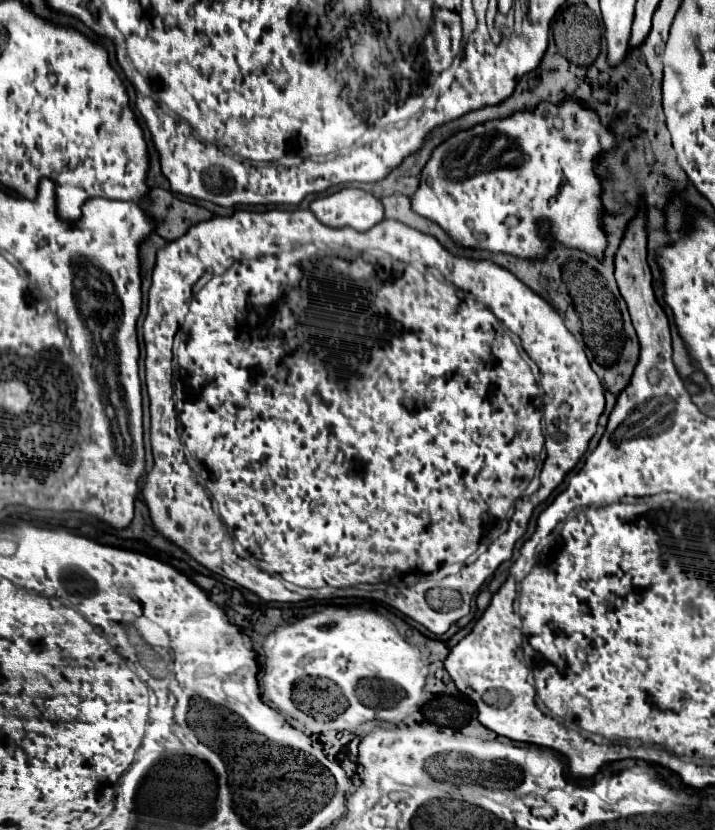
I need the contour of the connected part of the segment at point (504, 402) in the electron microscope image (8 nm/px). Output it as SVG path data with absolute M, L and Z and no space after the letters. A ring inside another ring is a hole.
M273 209L273 211L265 211L265 213L255 213L255 211L235 211L231 217L213 217L213 219L209 219L209 221L197 223L197 225L195 225L195 227L191 227L191 229L189 229L181 239L167 243L167 245L165 245L163 249L159 249L159 253L157 253L157 265L155 265L155 271L153 271L153 283L151 283L151 289L149 289L149 309L147 309L147 317L145 317L145 323L143 323L143 337L145 337L145 351L147 351L147 357L145 357L145 383L147 383L147 393L149 393L149 399L151 399L151 449L153 449L153 461L155 461L155 467L153 467L153 471L149 473L147 483L145 483L145 487L143 487L143 495L145 495L145 501L147 501L147 505L149 505L151 521L153 521L155 529L157 529L165 539L169 539L171 543L175 543L175 545L177 545L177 547L181 547L183 551L187 551L187 553L189 553L197 563L201 563L203 567L207 567L209 571L213 571L213 573L217 573L217 575L221 575L221 577L227 577L227 579L235 581L237 585L241 585L241 587L245 587L247 591L255 593L255 595L257 595L259 599L263 599L263 601L297 603L297 601L305 601L308 599L333 599L334 596L335 598L342 598L342 596L343 598L348 598L348 589L356 588L353 589L353 597L361 597L361 599L370 602L374 602L375 600L377 602L387 603L387 605L391 605L393 609L401 611L403 615L411 617L413 621L421 623L423 627L427 627L431 633L437 633L437 635L445 633L445 631L447 631L455 621L459 621L461 617L465 617L465 615L469 613L469 603L471 603L473 593L483 585L483 581L485 581L489 575L493 575L493 571L495 571L503 561L511 559L511 553L513 553L515 541L518 541L517 539L525 533L525 529L527 529L527 523L529 523L529 517L531 517L533 509L535 509L539 503L543 503L543 501L551 495L551 491L553 491L555 487L559 487L559 485L563 483L565 475L567 475L567 473L577 465L577 461L581 459L581 455L587 451L587 445L589 445L591 437L595 435L599 415L603 413L603 407L605 407L603 385L601 385L599 377L595 375L595 371L591 371L591 365L589 365L589 361L587 361L587 355L585 355L583 347L575 341L575 337L571 335L571 331L565 327L565 323L563 323L561 315L555 311L555 307L551 307L551 305L549 305L541 295L537 295L533 289L529 289L529 287L527 287L519 277L515 277L511 271L503 269L503 267L499 267L497 263L487 261L487 259L481 259L481 261L479 261L479 259L471 259L471 257L457 257L457 255L449 253L449 251L447 251L447 249L445 249L445 247L443 247L443 245L441 245L433 235L425 235L425 233L421 233L421 231L415 231L413 227L407 227L405 223L387 221L387 219L385 219L385 221L381 221L379 225L375 225L373 229L365 231L365 233L359 233L359 231L355 231L355 229L350 229L350 227L343 227L340 229L325 227L323 223L319 223L319 219L317 219L309 209L295 209L295 211L281 211L281 209ZM210 257L222 257L222 273L221 275L213 275L213 277L207 281L207 285L201 289L201 287L197 286L197 282L201 277L203 277L203 273L207 271L207 265L203 263L205 263L205 260L209 260ZM238 315L241 317L241 321L245 322L243 323L243 325L245 325L243 329L249 329L249 331L247 331L247 337L243 337L245 333L239 331L241 330L241 327L238 322L241 321L237 319ZM523 349L525 349L525 351L527 351L527 355L537 363L537 367L539 367L539 371L541 371L541 387L543 387L543 391L545 391L545 395L543 395L543 401L545 401L545 421L547 421L547 435L545 435L545 437L543 437L543 433L541 433L541 409L539 409L539 405L537 405L537 399L539 399L539 387L537 387L537 381L535 381L535 377L533 377L533 373L531 373L531 367L529 367L527 363L527 356ZM491 355L493 355L494 359L493 367L495 368L495 389L492 389L491 394L493 397L490 397L491 401L489 401L489 357L491 357ZM174 357L177 358L177 362L179 358L179 363L177 363L179 376L176 375L172 366L172 360ZM543 445L547 447L547 459L545 459L545 463L543 463L543 471L541 471L541 487L539 487L535 493L528 495L526 494L527 485L530 486L531 479L535 477L535 469L536 471L538 469L537 463L539 463L539 459L541 459ZM185 447L189 449L191 457L195 457L195 459L203 459L201 463L203 463L203 467L205 467L205 469L200 469L196 461L193 460L188 453L185 454ZM504 530L507 530L505 531L505 535L499 535L499 537L495 539L495 532ZM249 556L253 557L261 567L251 565L247 559L241 559ZM425 595L431 595L433 609L429 607L429 603L427 603Z

